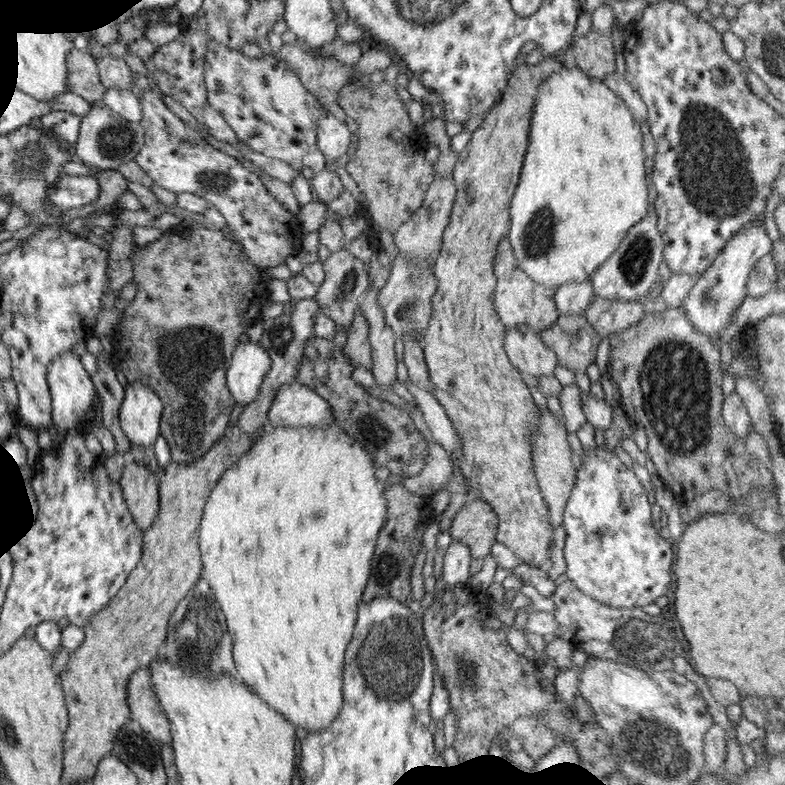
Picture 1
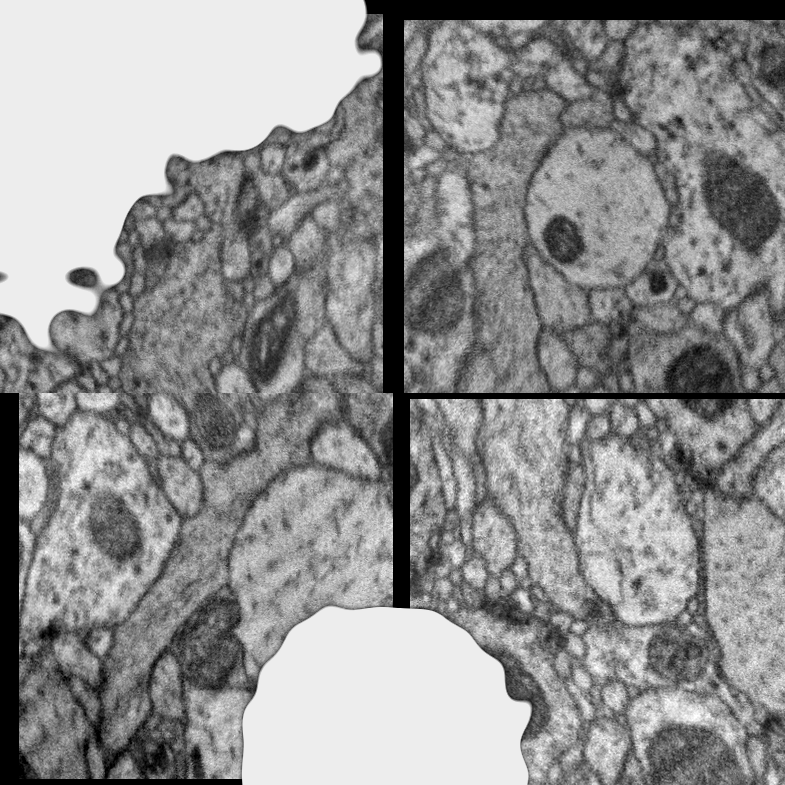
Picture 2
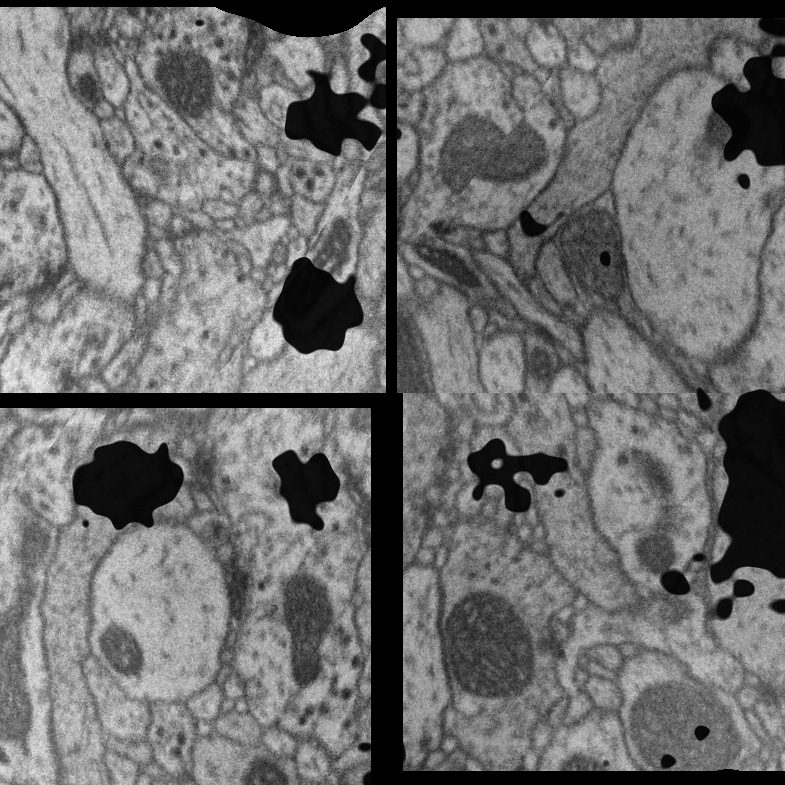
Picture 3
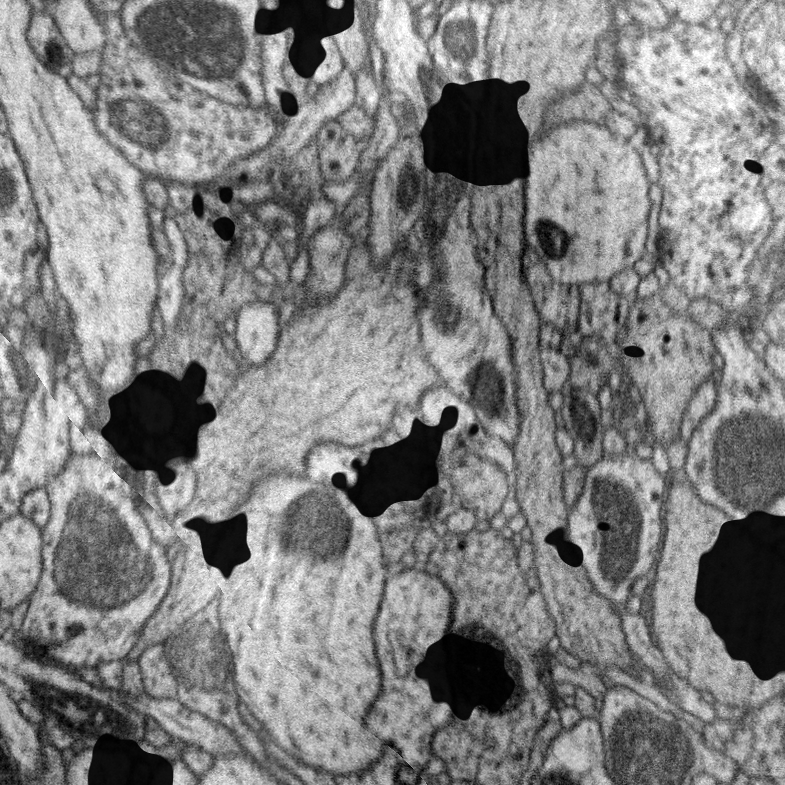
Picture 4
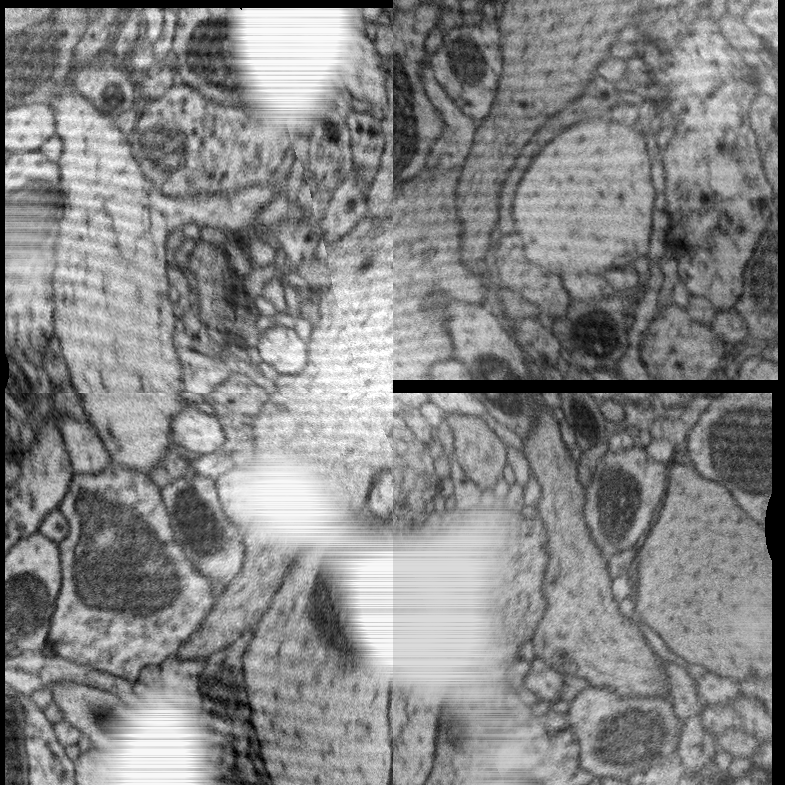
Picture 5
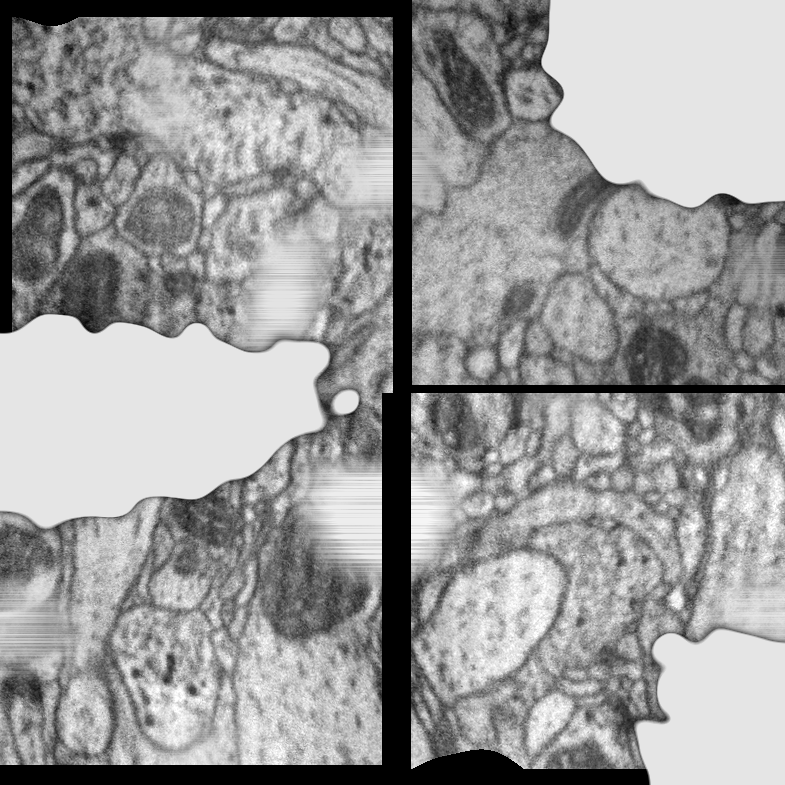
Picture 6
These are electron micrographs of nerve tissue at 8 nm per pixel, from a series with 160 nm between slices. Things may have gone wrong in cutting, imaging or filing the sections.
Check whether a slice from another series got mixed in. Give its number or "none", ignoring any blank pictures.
none

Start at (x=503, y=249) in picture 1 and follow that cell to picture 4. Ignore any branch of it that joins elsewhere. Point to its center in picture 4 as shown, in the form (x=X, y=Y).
(x=563, y=305)

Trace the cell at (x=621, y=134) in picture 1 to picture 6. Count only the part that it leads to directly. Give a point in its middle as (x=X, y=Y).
(x=656, y=234)

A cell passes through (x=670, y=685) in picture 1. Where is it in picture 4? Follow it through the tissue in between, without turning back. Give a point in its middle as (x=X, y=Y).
(x=656, y=756)

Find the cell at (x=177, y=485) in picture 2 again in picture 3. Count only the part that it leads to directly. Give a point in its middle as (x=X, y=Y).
(x=581, y=93)

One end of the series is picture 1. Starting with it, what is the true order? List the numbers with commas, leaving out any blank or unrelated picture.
1, 2, 3, 4, 5, 6

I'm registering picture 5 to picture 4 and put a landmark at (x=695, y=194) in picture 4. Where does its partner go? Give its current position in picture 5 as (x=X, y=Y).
(x=693, y=173)

